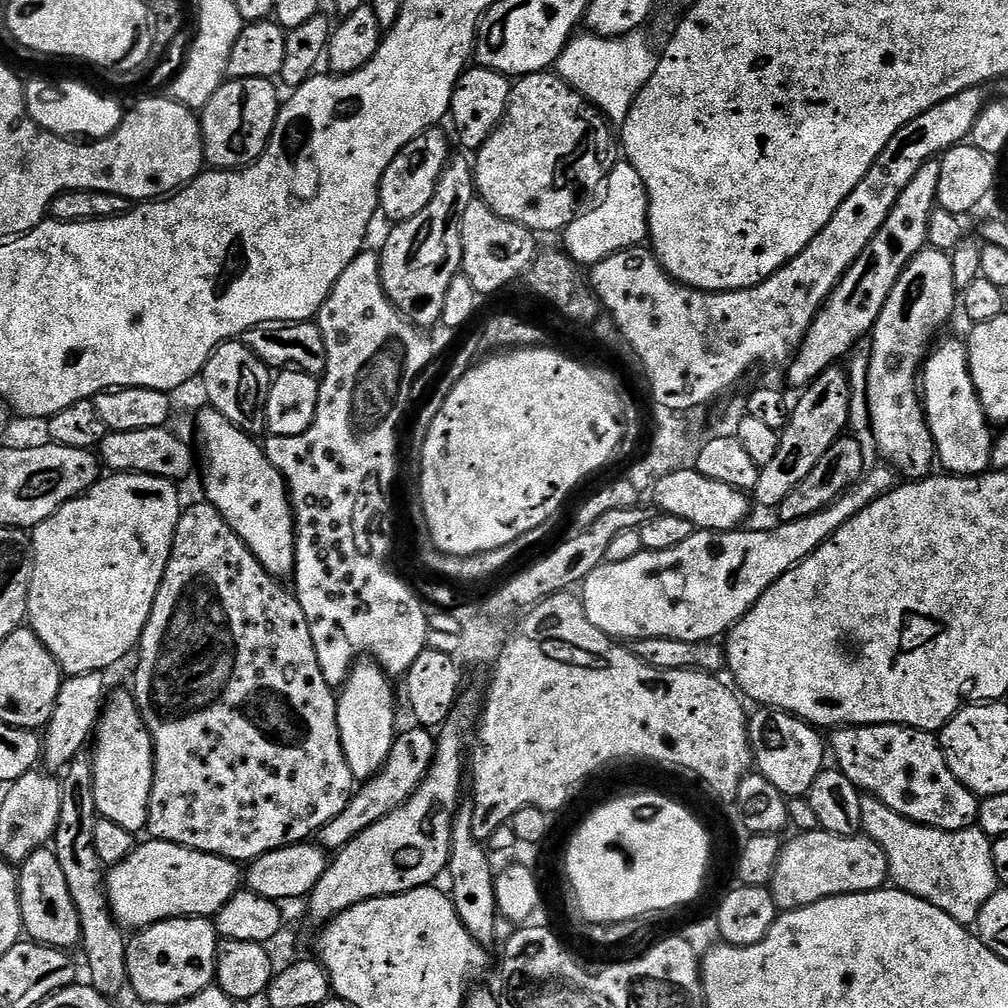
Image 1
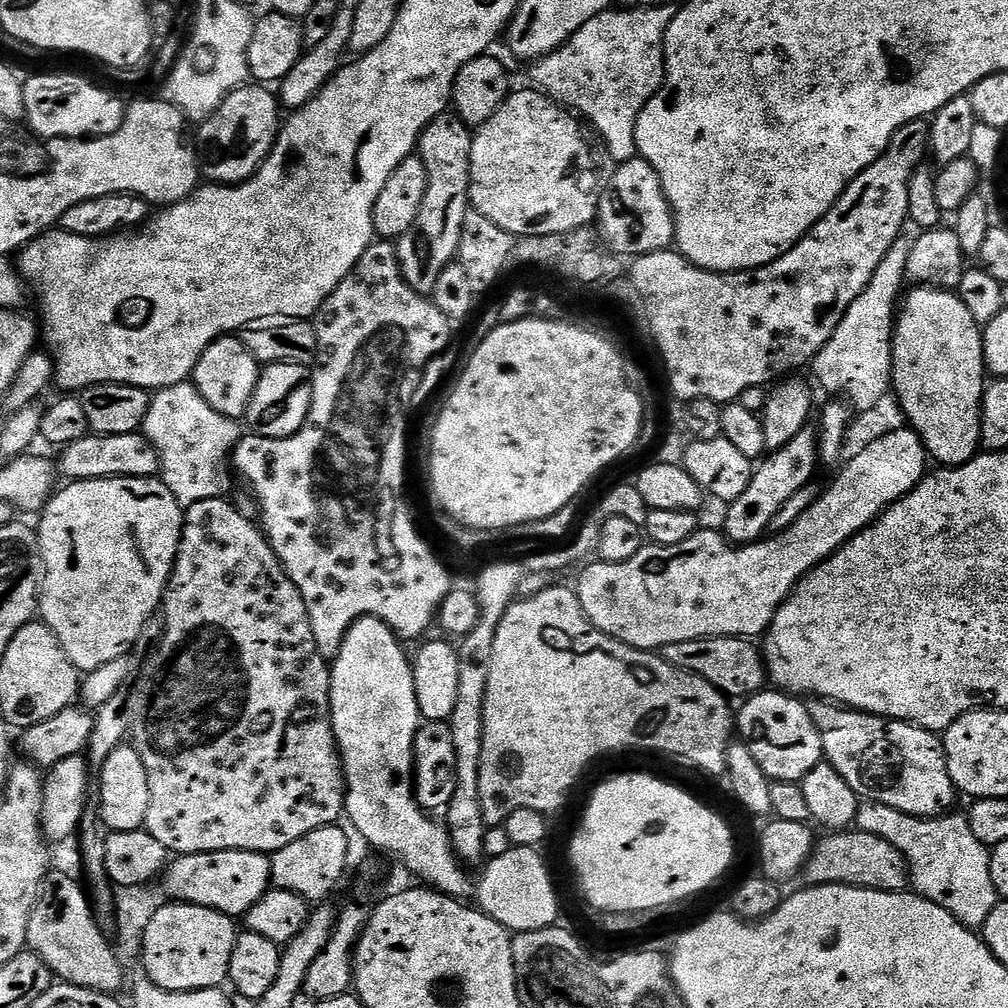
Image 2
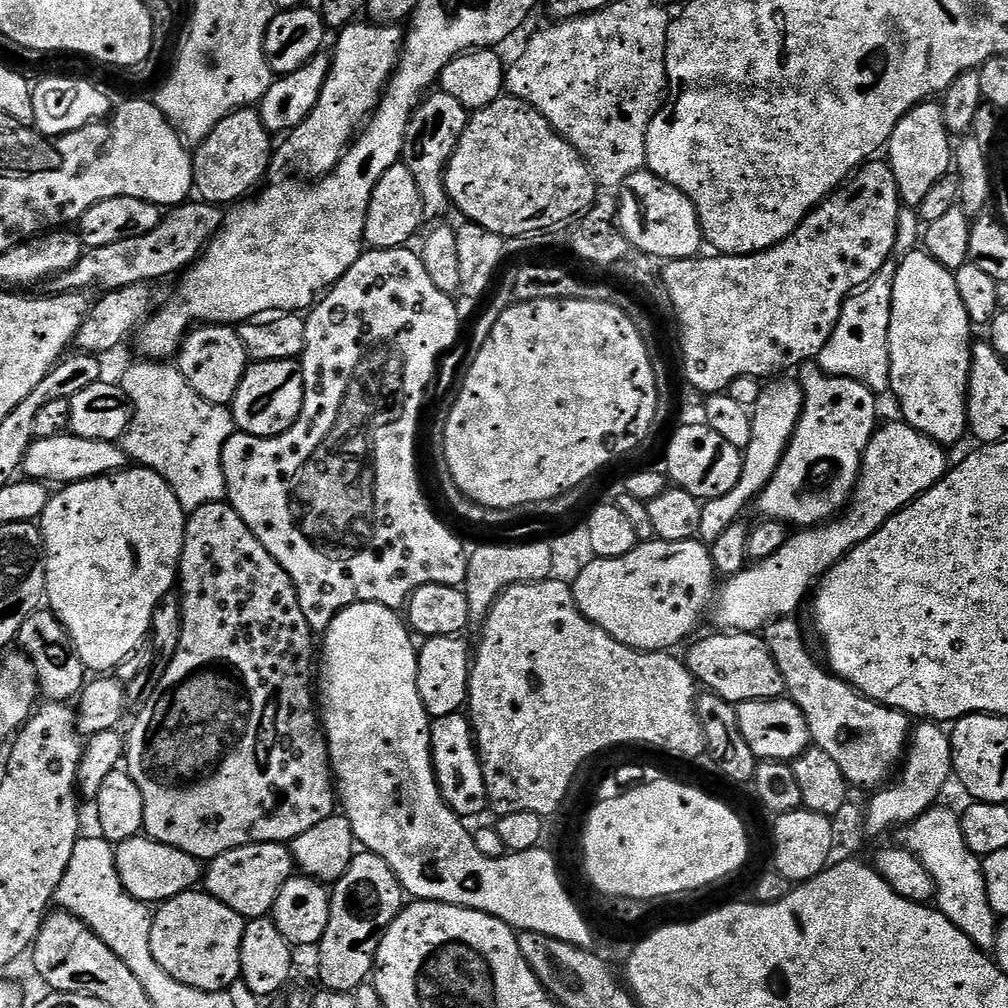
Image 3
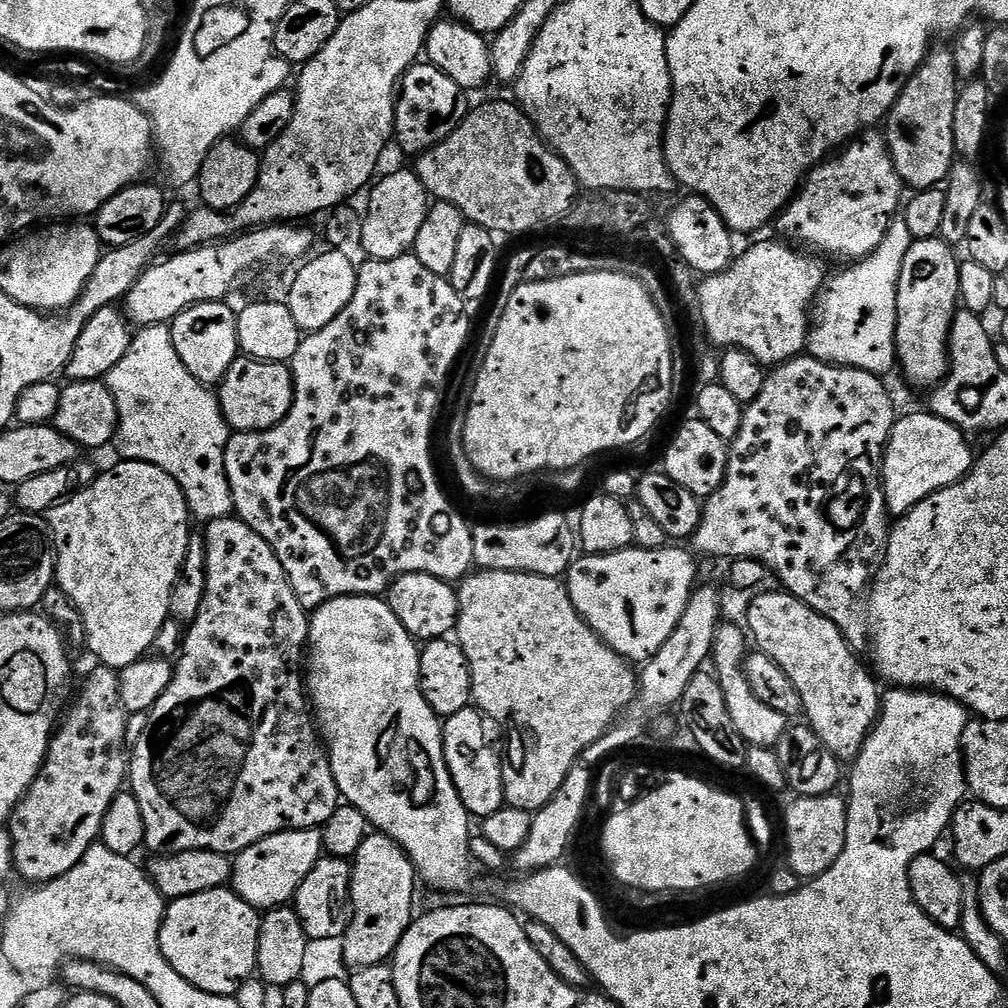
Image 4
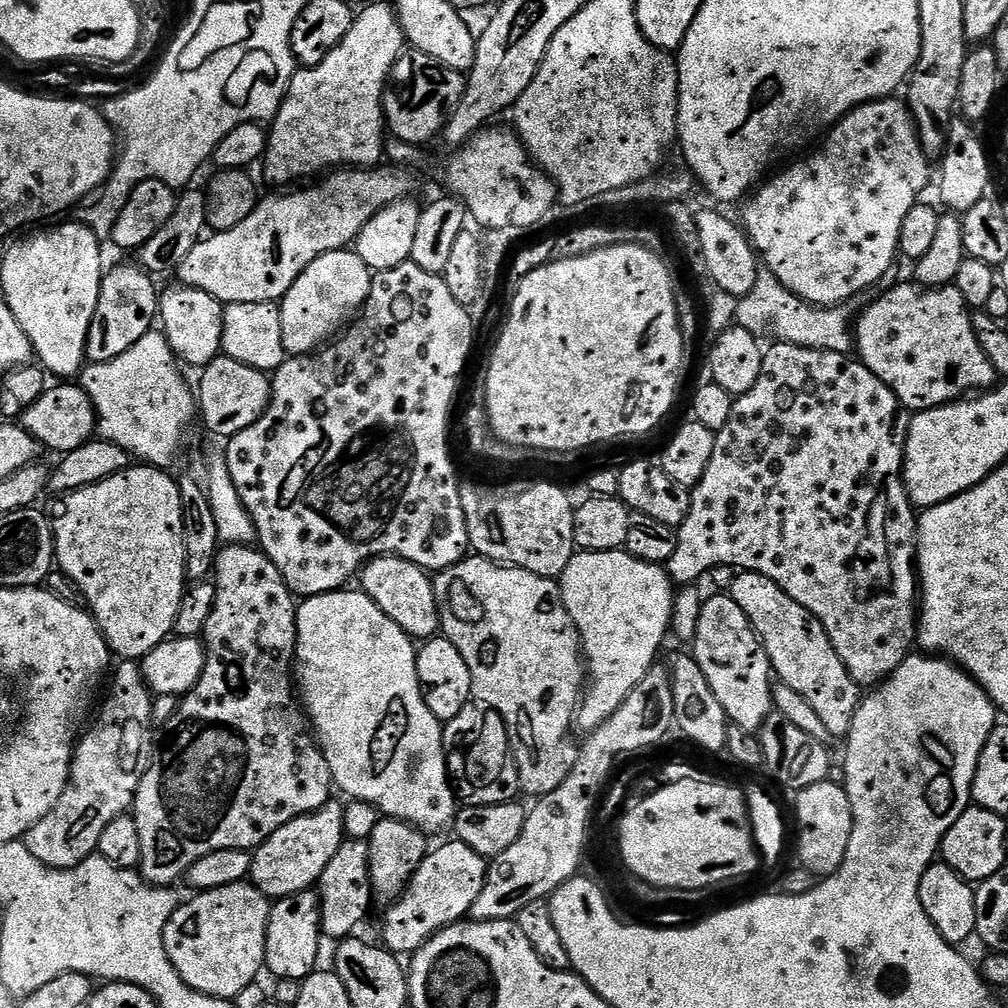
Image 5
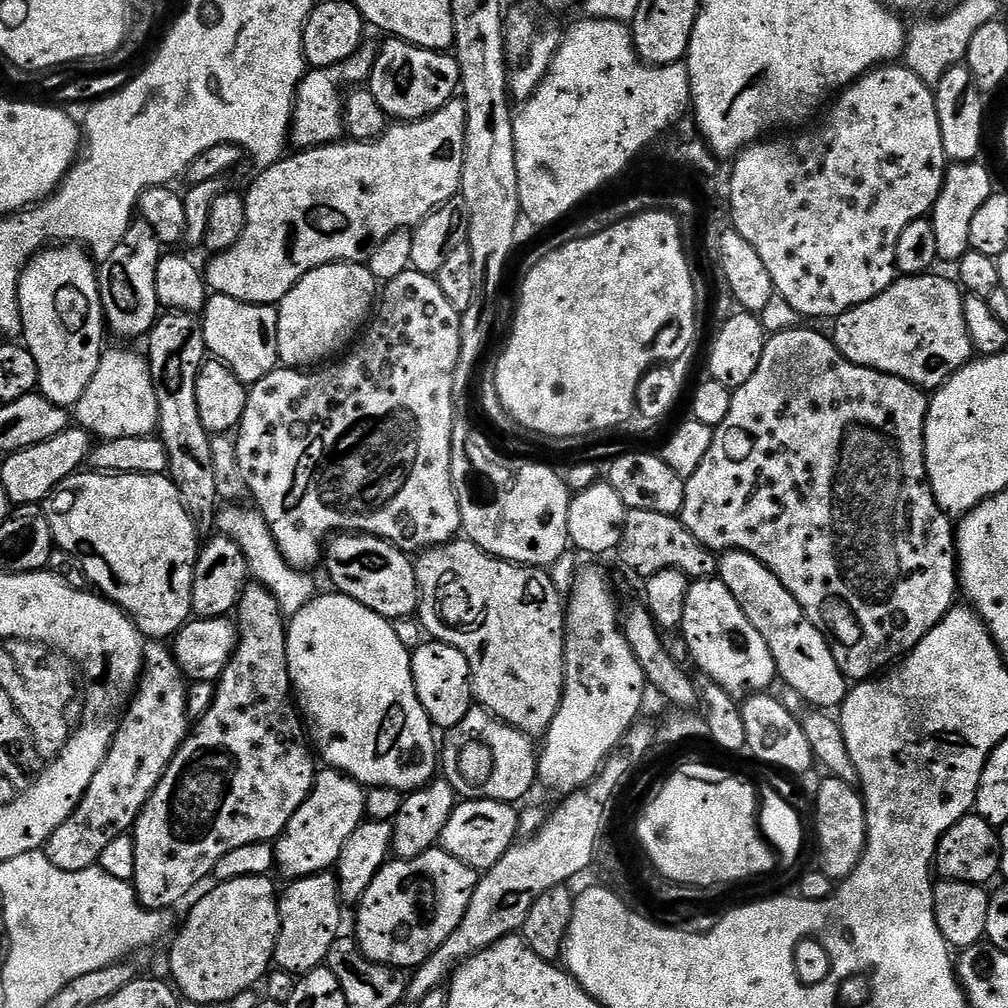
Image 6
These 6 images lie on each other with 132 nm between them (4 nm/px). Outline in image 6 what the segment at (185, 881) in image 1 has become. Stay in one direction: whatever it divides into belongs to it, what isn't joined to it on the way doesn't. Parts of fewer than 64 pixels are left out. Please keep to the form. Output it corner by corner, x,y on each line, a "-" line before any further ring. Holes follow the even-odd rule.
325,767
317,771
311,794
302,806
298,806
294,818
290,818
283,834
274,841
276,868
285,876
285,881
301,880
304,876
335,869
342,846
346,846
346,838
350,838
366,819
365,791
365,785
336,768

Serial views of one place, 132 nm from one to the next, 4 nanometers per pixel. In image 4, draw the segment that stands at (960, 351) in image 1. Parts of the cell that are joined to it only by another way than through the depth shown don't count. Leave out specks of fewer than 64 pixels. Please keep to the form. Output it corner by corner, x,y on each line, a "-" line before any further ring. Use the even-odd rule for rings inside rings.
939,236
926,238
925,240
913,240
910,250
906,254
906,262
902,262
902,274
898,278
898,322
896,323
896,359
898,361
899,371
904,371
904,376
916,388
935,389
948,374
948,335
952,329
952,320
958,311
958,270
960,269
960,260
955,256
953,245
941,240

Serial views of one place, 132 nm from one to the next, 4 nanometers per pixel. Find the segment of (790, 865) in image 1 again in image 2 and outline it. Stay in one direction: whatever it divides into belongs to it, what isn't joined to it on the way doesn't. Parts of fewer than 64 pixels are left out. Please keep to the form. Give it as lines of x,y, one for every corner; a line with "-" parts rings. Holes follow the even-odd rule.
860,838
864,840
824,840
813,847
808,864
803,870
803,875
808,876
807,883
817,884
849,884
855,888
869,888
879,892
907,892
910,888
908,878
908,863
906,858
890,842
875,838

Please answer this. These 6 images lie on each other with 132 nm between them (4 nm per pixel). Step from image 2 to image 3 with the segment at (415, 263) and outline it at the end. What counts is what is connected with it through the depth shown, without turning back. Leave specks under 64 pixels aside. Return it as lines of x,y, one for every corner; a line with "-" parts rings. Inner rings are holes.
432,90
420,101
410,118
410,126
406,126
402,162
410,170
410,174
414,174
414,182
418,182
425,221
439,221
447,217
444,215
447,214
448,208
450,212
444,171
448,168
450,158
466,130
469,115
468,109
462,106
462,102
458,102
458,98
450,98
450,94

